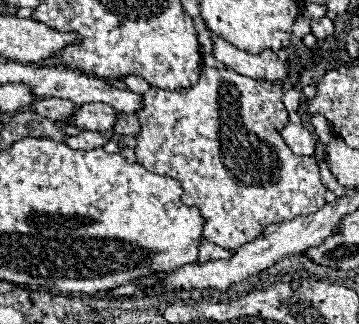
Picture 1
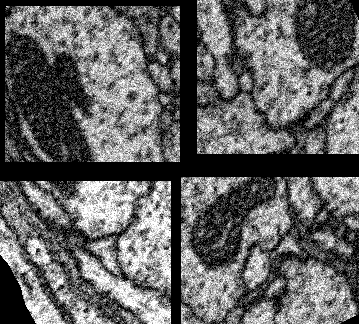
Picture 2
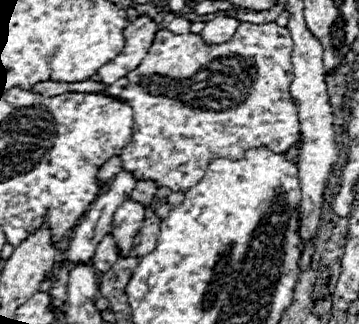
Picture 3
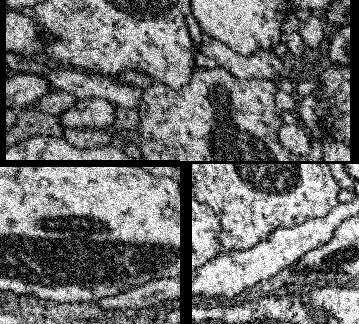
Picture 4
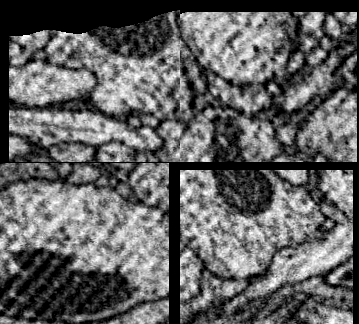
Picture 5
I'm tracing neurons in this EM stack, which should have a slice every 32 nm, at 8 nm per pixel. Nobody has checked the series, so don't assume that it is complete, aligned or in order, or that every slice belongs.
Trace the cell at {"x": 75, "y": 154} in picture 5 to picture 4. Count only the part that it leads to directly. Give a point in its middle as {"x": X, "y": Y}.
{"x": 58, "y": 101}

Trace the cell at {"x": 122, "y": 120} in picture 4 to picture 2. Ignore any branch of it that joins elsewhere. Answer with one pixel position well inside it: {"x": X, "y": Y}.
{"x": 206, "y": 94}

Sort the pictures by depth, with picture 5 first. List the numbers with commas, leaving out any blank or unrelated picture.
5, 2, 1, 3, 4

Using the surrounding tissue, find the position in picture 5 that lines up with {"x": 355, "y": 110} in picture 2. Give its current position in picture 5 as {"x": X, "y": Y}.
{"x": 207, "y": 39}

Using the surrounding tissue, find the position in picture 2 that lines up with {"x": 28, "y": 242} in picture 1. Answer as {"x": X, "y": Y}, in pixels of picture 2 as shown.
{"x": 42, "y": 71}

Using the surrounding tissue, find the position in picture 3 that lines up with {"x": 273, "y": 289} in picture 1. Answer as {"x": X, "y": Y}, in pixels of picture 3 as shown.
{"x": 351, "y": 106}

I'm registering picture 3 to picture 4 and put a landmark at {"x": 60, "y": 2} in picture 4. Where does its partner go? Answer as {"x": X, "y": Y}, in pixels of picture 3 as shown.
{"x": 10, "y": 218}

